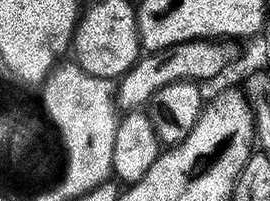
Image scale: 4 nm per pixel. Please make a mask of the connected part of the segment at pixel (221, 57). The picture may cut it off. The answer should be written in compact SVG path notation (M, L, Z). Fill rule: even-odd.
M228 39L185 40L174 48L168 49L162 56L160 52L142 55L126 70L124 76L116 81L116 105L121 110L141 110L148 105L153 96L163 86L176 80L206 82L213 80L224 68L233 64L237 56L238 45ZM165 59L165 60L161 60Z

